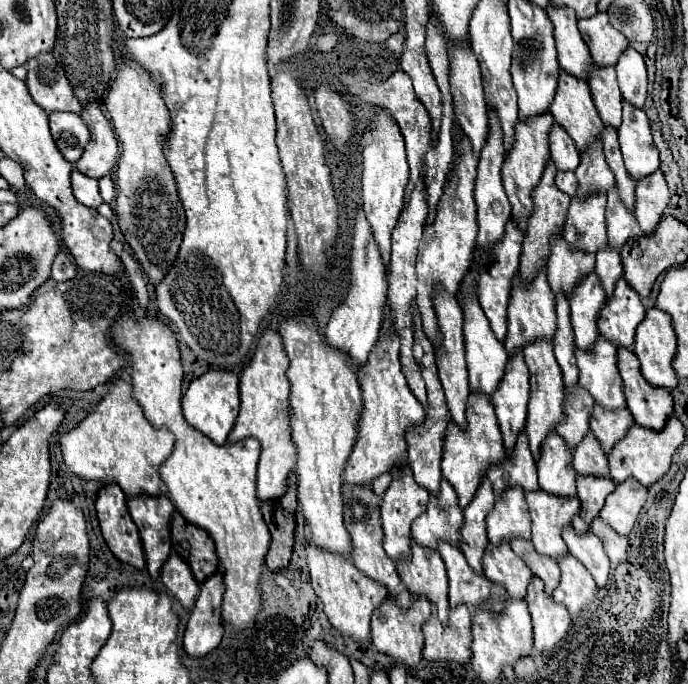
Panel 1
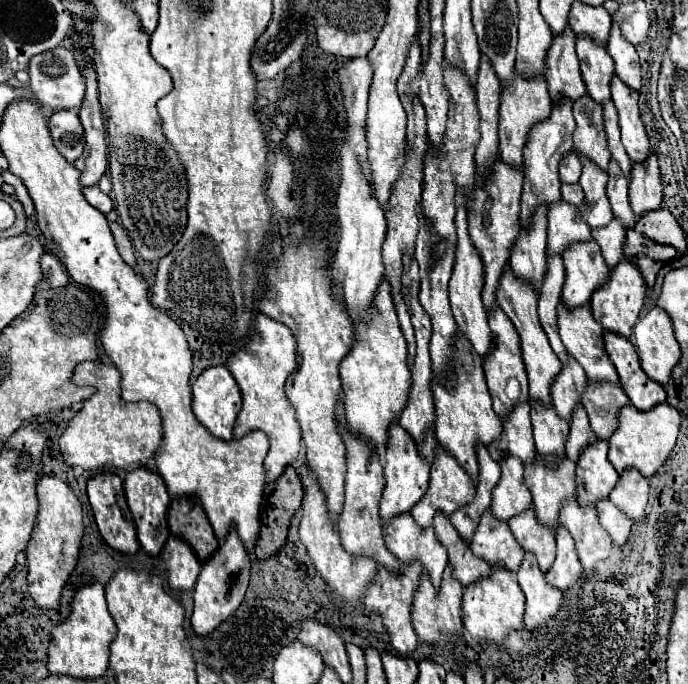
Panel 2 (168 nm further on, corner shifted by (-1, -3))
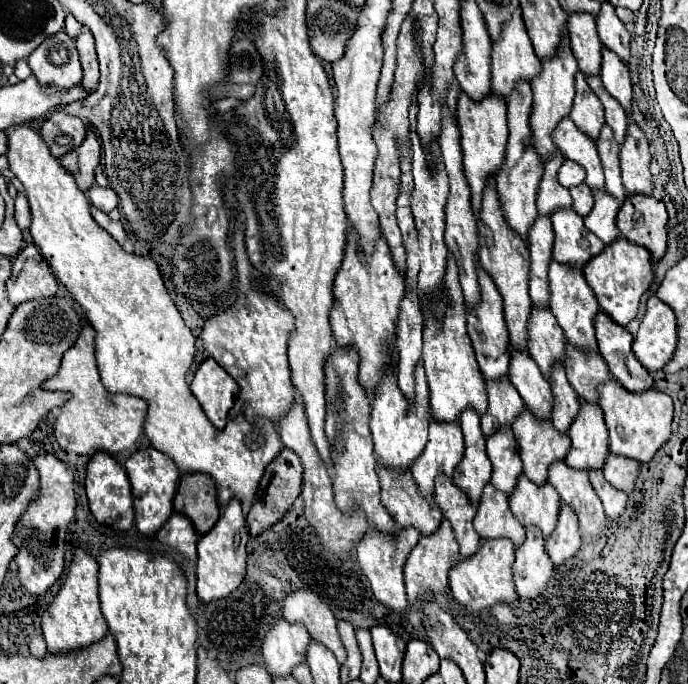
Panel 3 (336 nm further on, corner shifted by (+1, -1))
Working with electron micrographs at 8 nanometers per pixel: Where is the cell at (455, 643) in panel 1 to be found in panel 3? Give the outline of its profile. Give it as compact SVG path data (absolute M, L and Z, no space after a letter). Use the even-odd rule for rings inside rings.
M443 520L437 534L435 536L423 536L407 558L405 588L407 588L409 602L415 604L423 594L447 594L449 592L449 572L457 562L459 562L459 546L455 542L451 524L447 520Z

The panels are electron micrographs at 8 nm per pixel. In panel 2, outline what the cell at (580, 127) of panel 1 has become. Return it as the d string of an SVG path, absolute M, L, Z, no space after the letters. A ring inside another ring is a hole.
M567 26L561 34L553 36L553 42L547 50L547 86L553 102L559 102L561 98L571 98L577 100L587 94L587 88L581 78L579 70L579 60L575 54L575 34Z

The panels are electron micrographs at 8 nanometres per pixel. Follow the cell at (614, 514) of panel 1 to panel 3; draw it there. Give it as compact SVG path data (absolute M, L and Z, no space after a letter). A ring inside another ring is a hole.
M609 454L603 474L605 474L605 480L609 484L613 484L613 488L617 488L625 494L631 494L635 488L635 480L639 476L639 462L625 458L625 456Z

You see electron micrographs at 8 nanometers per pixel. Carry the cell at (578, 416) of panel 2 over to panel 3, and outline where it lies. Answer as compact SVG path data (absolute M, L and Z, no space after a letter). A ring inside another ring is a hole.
M561 366L553 368L551 390L553 390L553 396L555 396L551 422L557 428L557 432L567 434L569 428L571 428L571 424L573 424L573 420L577 418L577 412L581 410L581 400L573 392L573 388L569 386L569 382L565 378L565 370Z

